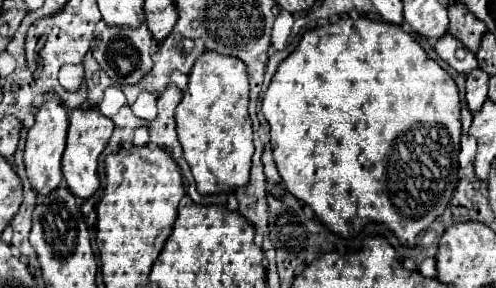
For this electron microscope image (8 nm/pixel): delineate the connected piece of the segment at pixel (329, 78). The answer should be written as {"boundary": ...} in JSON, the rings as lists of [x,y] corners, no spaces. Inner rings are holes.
{"boundary":[[[343,17],[337,23],[329,23],[317,29],[307,31],[297,49],[277,67],[269,89],[263,95],[261,113],[269,123],[271,143],[273,143],[273,157],[277,171],[281,173],[281,179],[285,181],[285,187],[293,197],[307,203],[315,215],[325,223],[333,233],[349,237],[349,233],[359,233],[365,223],[379,221],[385,223],[397,239],[413,247],[417,233],[427,229],[447,207],[453,189],[457,187],[457,173],[459,173],[459,139],[461,139],[461,115],[459,115],[461,103],[459,103],[459,91],[451,75],[441,69],[433,59],[427,57],[423,47],[399,25],[389,25],[387,21],[373,21],[367,17]]]}

